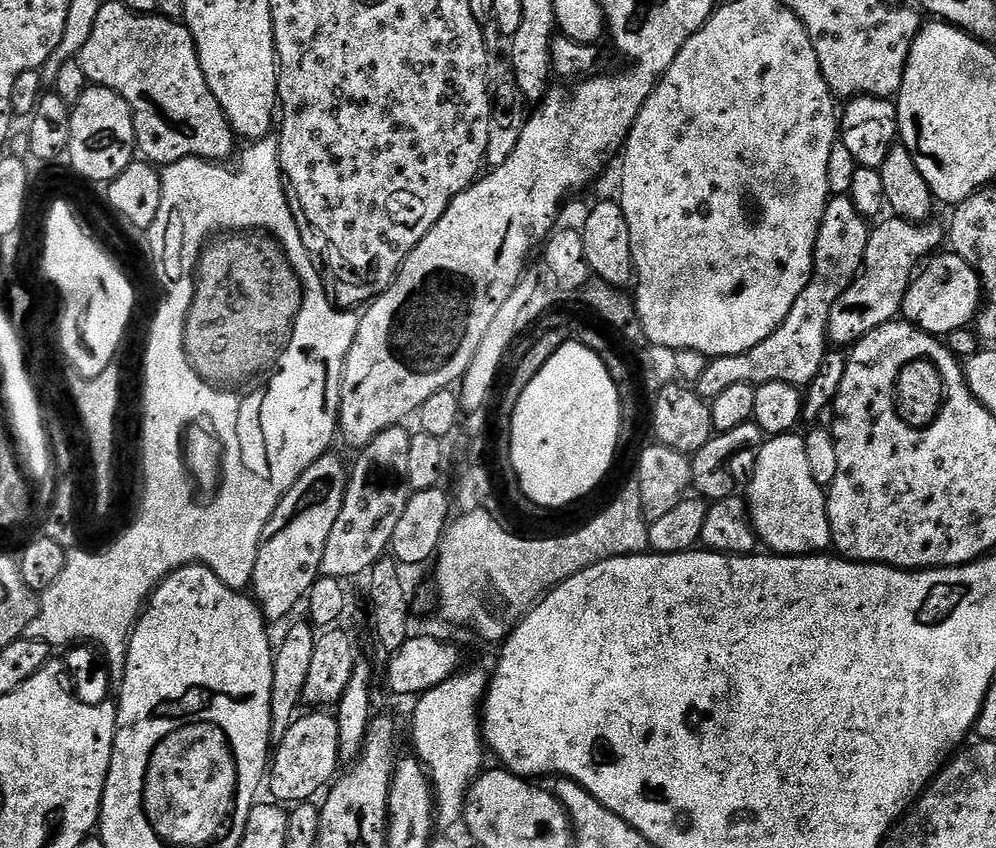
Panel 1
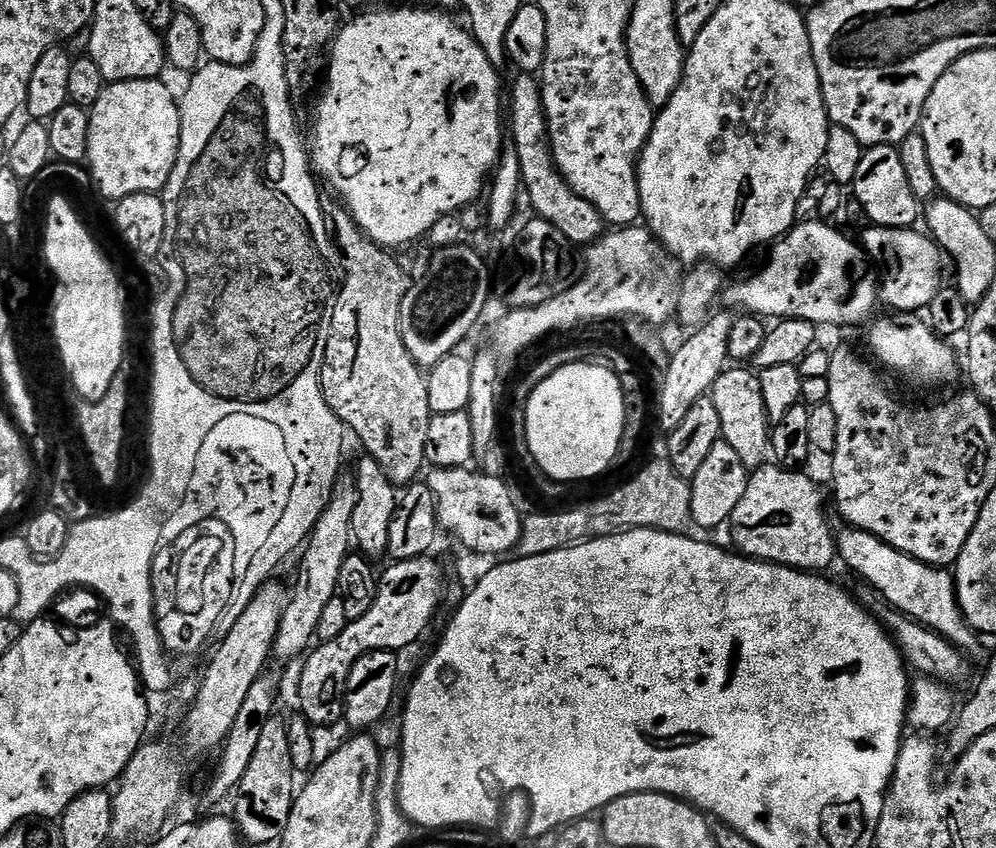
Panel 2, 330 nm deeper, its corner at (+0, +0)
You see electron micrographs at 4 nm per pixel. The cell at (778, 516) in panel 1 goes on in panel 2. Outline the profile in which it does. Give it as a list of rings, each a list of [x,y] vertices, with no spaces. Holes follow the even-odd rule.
[[[844,526],[836,532],[836,545],[839,559],[863,583],[871,586],[891,608],[916,620],[925,628],[932,629],[951,644],[961,650],[969,650],[976,644],[978,634],[964,620],[960,612],[960,603],[956,597],[956,581],[948,568],[934,568],[926,562],[918,562],[910,558],[910,554],[902,554],[894,550],[886,542],[882,542],[874,534],[864,532],[861,528]]]

